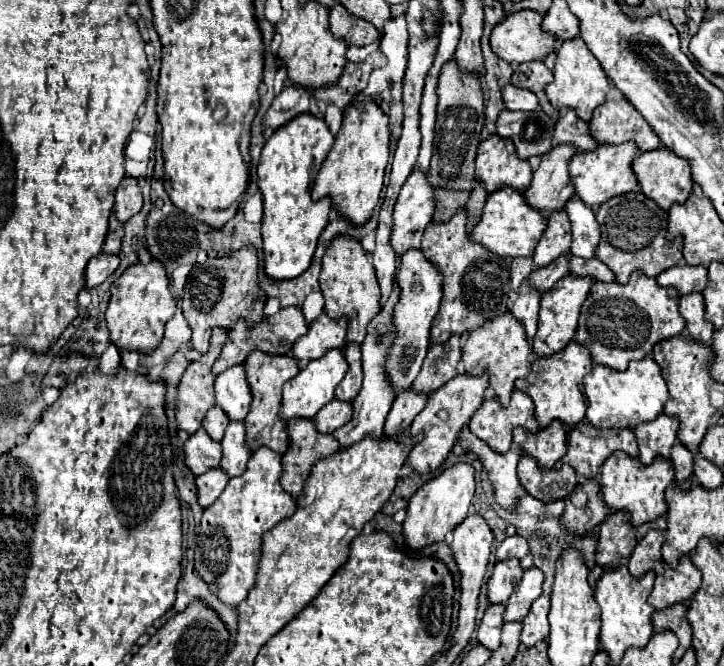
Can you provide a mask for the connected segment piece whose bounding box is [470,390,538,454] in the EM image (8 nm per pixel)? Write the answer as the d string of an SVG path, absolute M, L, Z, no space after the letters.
M520 390L512 392L508 408L502 408L496 398L484 400L470 420L470 432L498 454L512 448L512 430L516 426L538 432L536 418L532 416L532 400Z

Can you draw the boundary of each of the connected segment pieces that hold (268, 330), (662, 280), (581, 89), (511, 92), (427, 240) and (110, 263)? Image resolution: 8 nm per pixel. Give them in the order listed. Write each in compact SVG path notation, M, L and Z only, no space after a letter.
M282 308L278 314L274 314L272 318L266 318L262 320L260 324L248 328L244 320L240 320L230 332L228 332L228 340L222 348L222 354L218 356L216 364L212 366L212 374L222 374L224 370L236 366L236 364L242 364L246 360L246 356L254 350L262 350L270 356L280 356L280 354L290 354L292 346L294 346L294 340L298 340L300 336L304 336L308 332L308 324L302 316L302 310L300 308Z
M688 264L672 266L666 272L662 272L660 276L656 276L656 282L660 286L664 286L664 288L672 286L678 290L680 296L692 294L692 292L702 292L706 280L708 280L708 274L706 274L704 266L688 266Z
M580 38L564 42L556 54L558 54L558 58L556 58L556 64L552 70L554 80L552 80L552 84L546 86L548 102L554 108L572 108L580 120L590 120L594 108L606 102L606 96L612 88L608 76L600 68L600 62L596 60L596 56L592 56L592 52L588 52L588 48L584 48L584 42Z
M512 84L502 88L502 100L506 110L520 110L520 112L532 112L538 108L538 98L524 88L516 88Z
M460 210L448 224L430 224L422 238L422 252L442 274L442 302L432 322L430 344L444 344L450 336L460 336L480 328L484 322L508 312L510 270L504 258L474 244L466 232L466 212Z
M100 252L98 256L94 256L86 268L86 288L92 290L98 284L102 284L118 268L118 264L120 264L120 258L116 254Z

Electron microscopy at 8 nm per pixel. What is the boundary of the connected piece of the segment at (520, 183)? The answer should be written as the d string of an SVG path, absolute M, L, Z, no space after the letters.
M492 134L478 146L476 180L484 184L484 190L488 194L504 186L526 192L532 180L532 170L526 160L520 160L516 156L512 140L500 140L500 136Z

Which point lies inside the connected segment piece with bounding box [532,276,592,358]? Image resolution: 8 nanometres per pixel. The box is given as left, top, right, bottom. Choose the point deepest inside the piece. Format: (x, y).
(559, 308)

